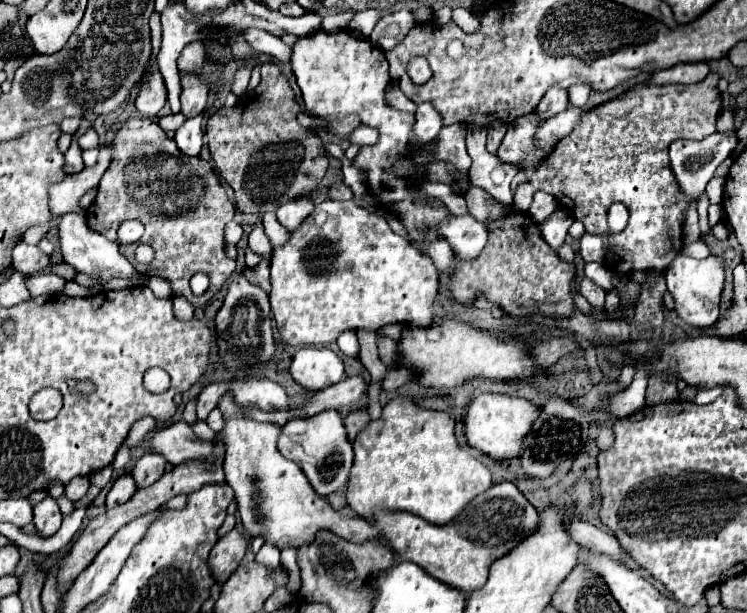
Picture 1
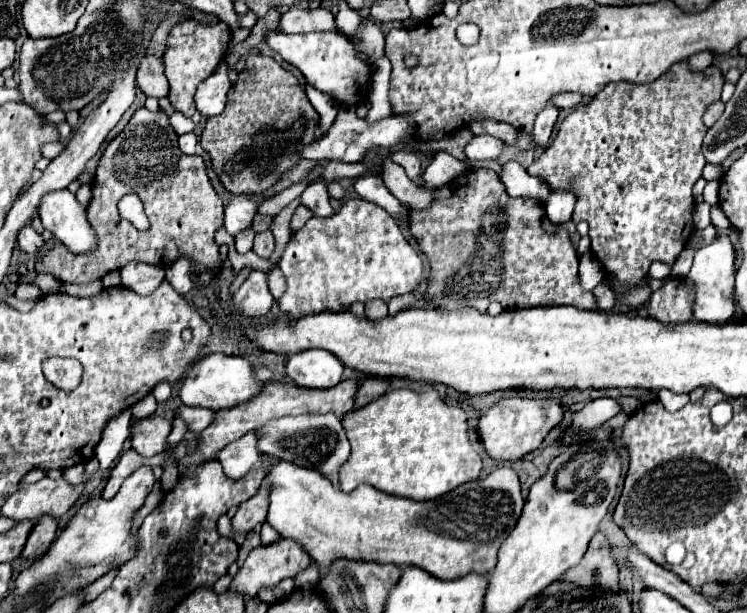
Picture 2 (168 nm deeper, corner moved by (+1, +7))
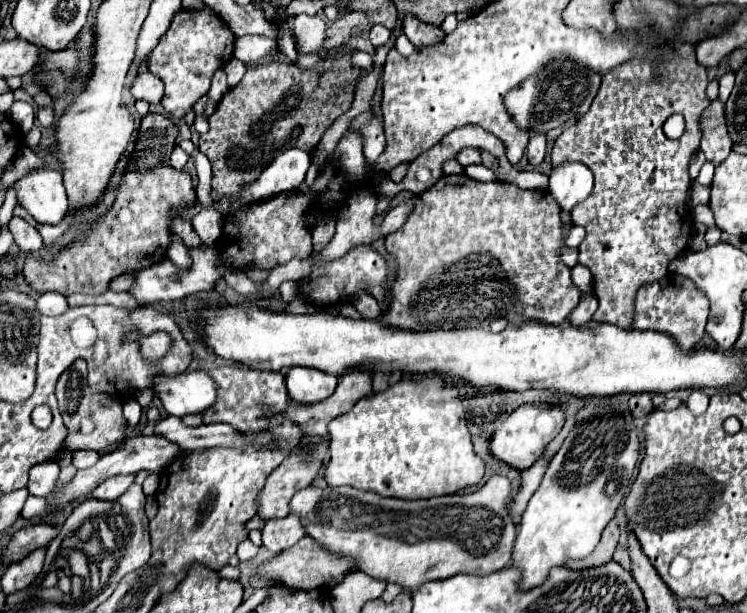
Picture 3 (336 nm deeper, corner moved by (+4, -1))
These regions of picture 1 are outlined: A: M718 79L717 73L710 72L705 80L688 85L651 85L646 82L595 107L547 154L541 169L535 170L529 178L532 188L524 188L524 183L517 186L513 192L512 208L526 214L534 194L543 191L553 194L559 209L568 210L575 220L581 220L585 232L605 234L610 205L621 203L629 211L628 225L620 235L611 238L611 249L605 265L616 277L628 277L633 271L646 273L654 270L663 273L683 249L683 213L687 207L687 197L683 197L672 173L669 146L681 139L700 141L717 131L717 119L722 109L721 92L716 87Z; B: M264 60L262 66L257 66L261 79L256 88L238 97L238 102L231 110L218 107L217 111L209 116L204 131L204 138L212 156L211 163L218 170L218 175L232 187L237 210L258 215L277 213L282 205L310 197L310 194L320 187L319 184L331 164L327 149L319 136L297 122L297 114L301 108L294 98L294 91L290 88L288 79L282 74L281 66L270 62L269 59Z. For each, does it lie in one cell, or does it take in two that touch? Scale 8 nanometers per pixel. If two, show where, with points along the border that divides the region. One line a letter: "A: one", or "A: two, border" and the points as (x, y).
A: one
B: one

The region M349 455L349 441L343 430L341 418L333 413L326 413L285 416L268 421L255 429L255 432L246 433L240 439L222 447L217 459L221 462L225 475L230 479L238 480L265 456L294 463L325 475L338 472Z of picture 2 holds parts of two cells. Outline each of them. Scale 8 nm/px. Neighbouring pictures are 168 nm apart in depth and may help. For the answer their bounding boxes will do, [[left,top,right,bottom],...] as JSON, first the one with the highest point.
[[255,414,349,474],[217,432,265,479]]

